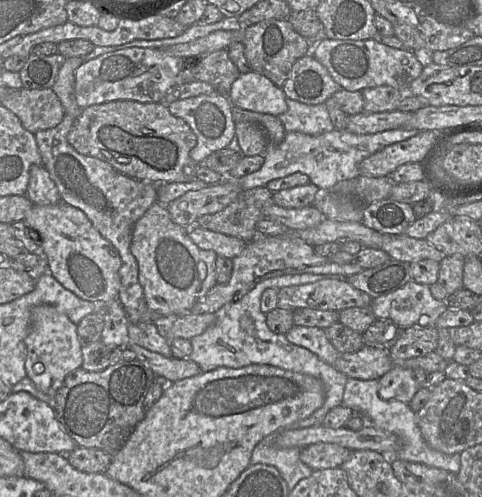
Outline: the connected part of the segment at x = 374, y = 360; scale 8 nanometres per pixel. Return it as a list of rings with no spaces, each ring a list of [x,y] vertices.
[[[365,345],[356,352],[340,354],[332,364],[347,378],[360,380],[379,379],[394,365],[389,350]]]

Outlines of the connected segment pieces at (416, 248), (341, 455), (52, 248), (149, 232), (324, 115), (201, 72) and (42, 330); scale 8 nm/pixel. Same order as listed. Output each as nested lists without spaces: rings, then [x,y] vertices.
[[[383,234],[381,250],[389,254],[390,258],[407,263],[431,259],[436,262],[446,256],[425,239],[416,239],[405,234]]]
[[[315,443],[300,452],[300,459],[313,471],[341,467],[352,451],[333,443]]]
[[[62,201],[53,205],[33,205],[23,221],[40,236],[41,254],[47,261],[47,273],[64,288],[91,302],[111,302],[118,298],[119,269],[122,265],[120,255],[81,210]]]
[[[158,201],[150,206],[150,208],[135,223],[133,227],[130,251],[138,263],[138,280],[143,288],[144,297],[148,307],[154,312],[160,314],[161,316],[169,316],[169,315],[180,316],[180,315],[190,313],[195,303],[198,302],[202,297],[204,297],[206,293],[217,283],[216,274],[215,274],[215,260],[217,258],[216,253],[211,250],[200,249],[189,238],[188,233],[189,233],[189,229],[179,226],[175,224],[174,222],[172,222],[172,220],[170,219],[169,212],[167,210],[167,205],[160,204]]]
[[[286,97],[288,109],[278,116],[287,132],[319,135],[335,129],[324,103],[307,105]]]
[[[227,49],[203,57],[193,66],[195,80],[211,84],[218,93],[228,95],[232,83],[241,75],[228,55]]]
[[[41,304],[31,309],[30,329],[25,337],[25,371],[41,392],[54,396],[71,372],[82,367],[83,356],[77,325],[54,306]]]

